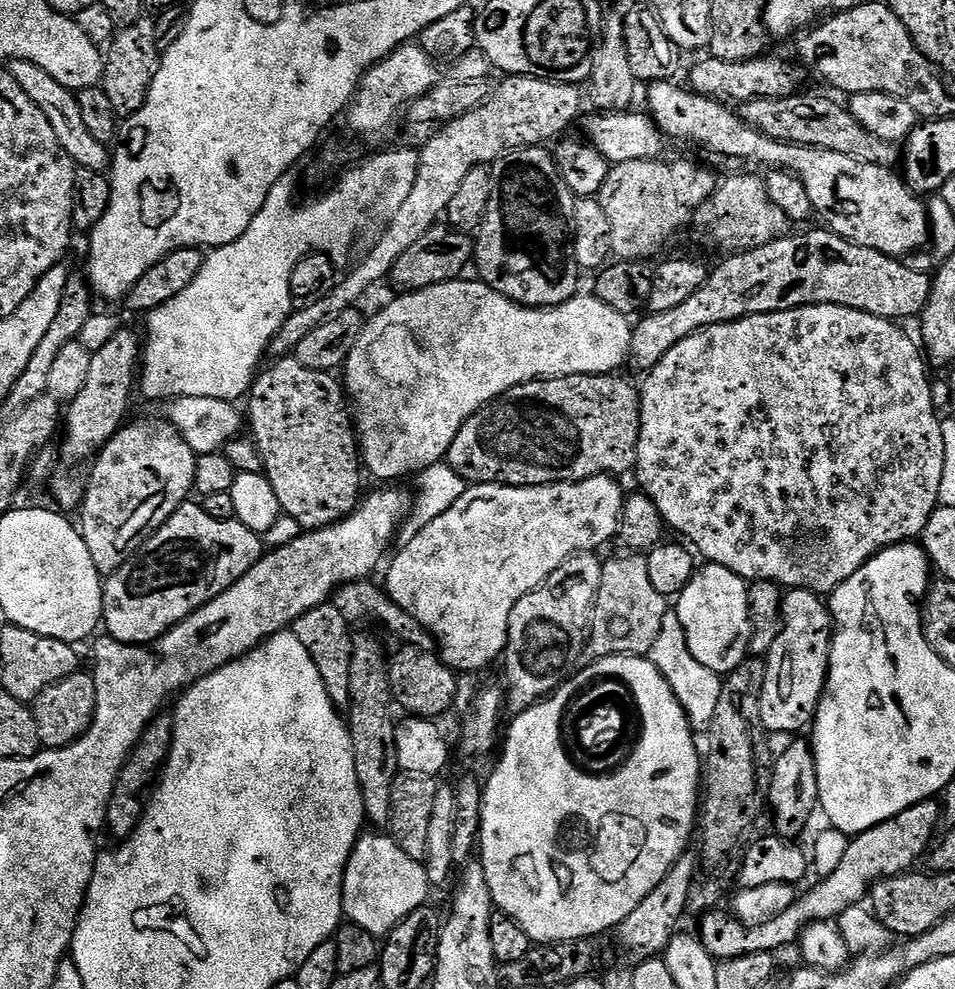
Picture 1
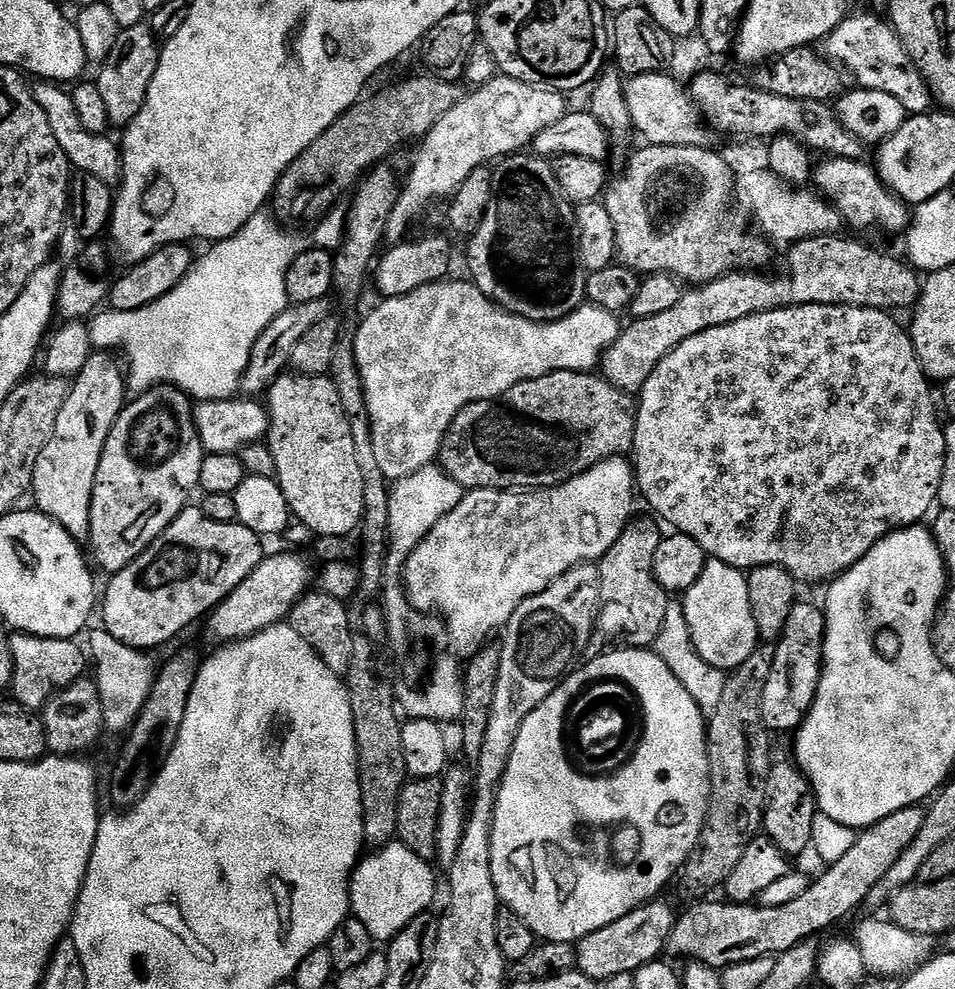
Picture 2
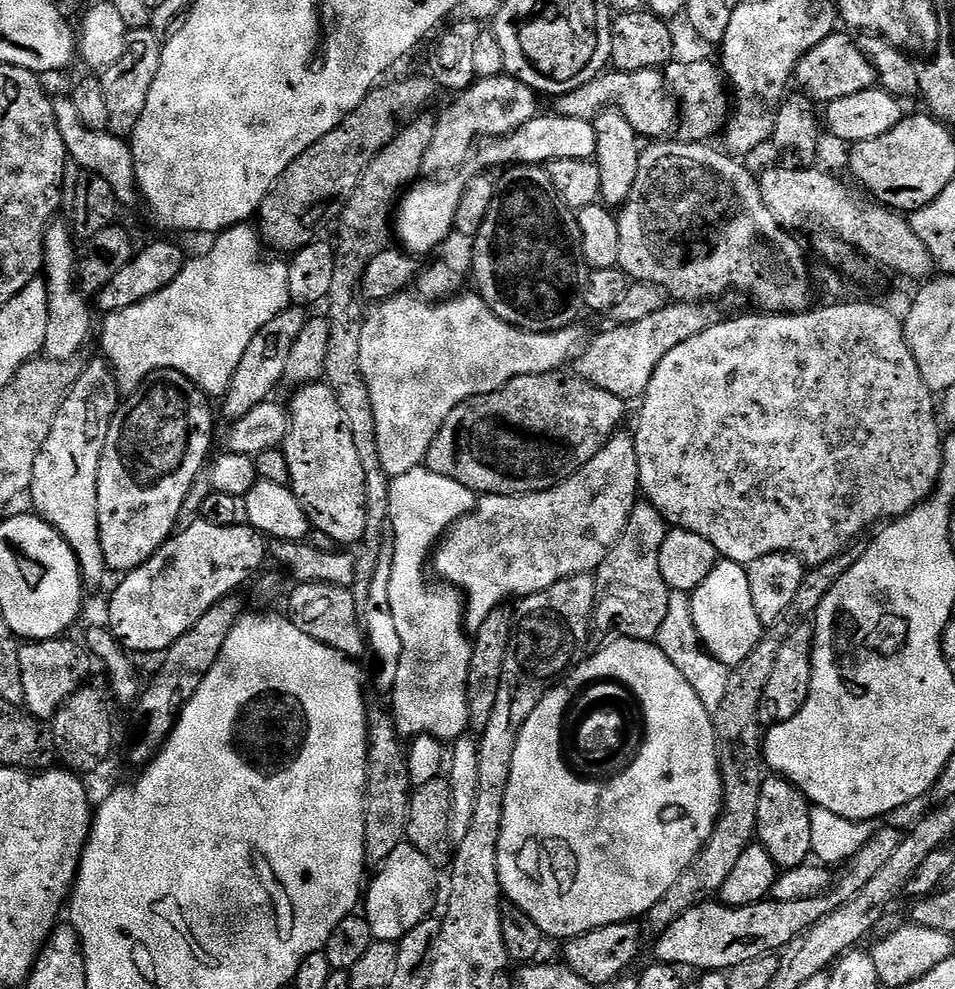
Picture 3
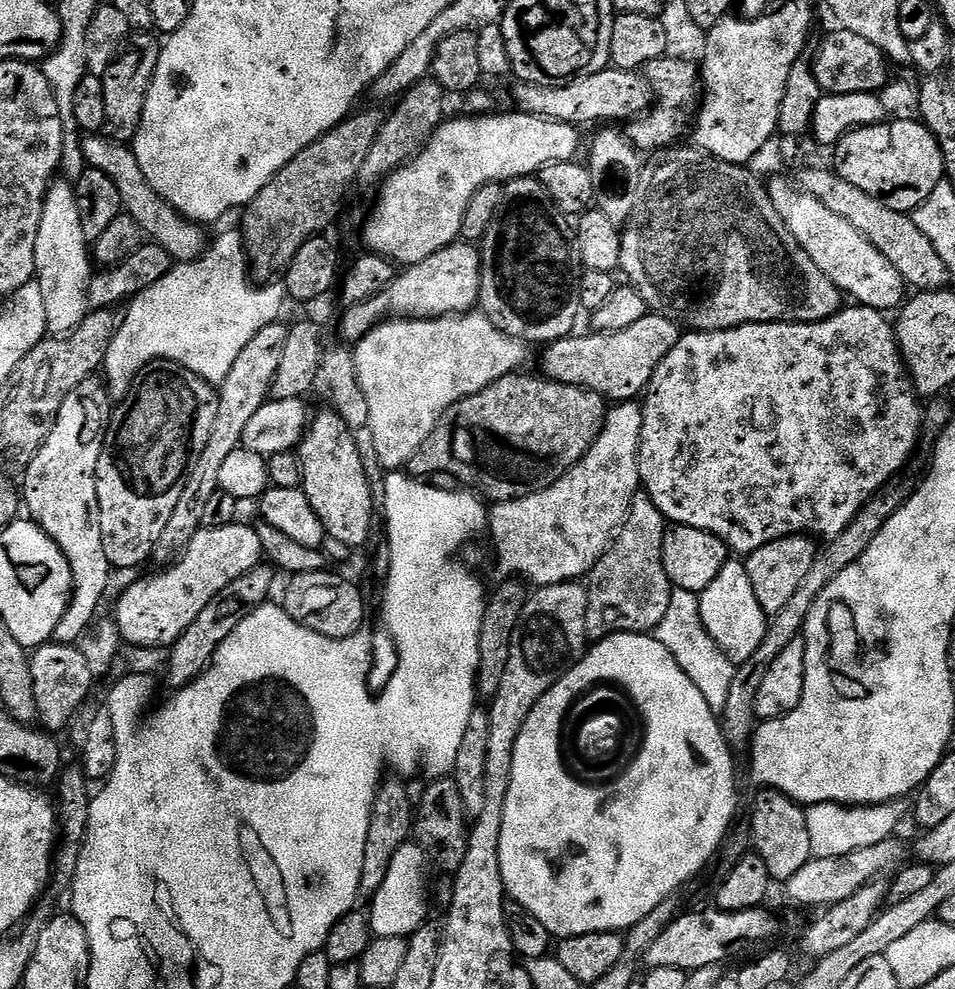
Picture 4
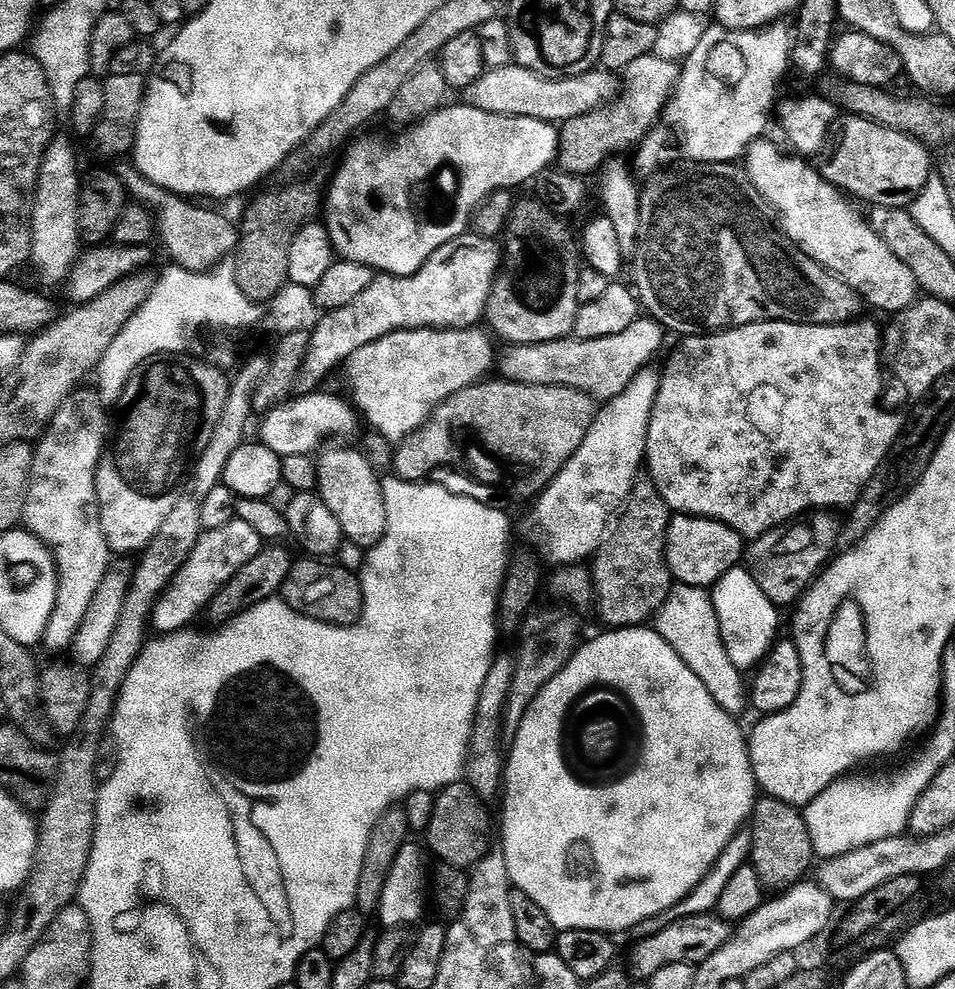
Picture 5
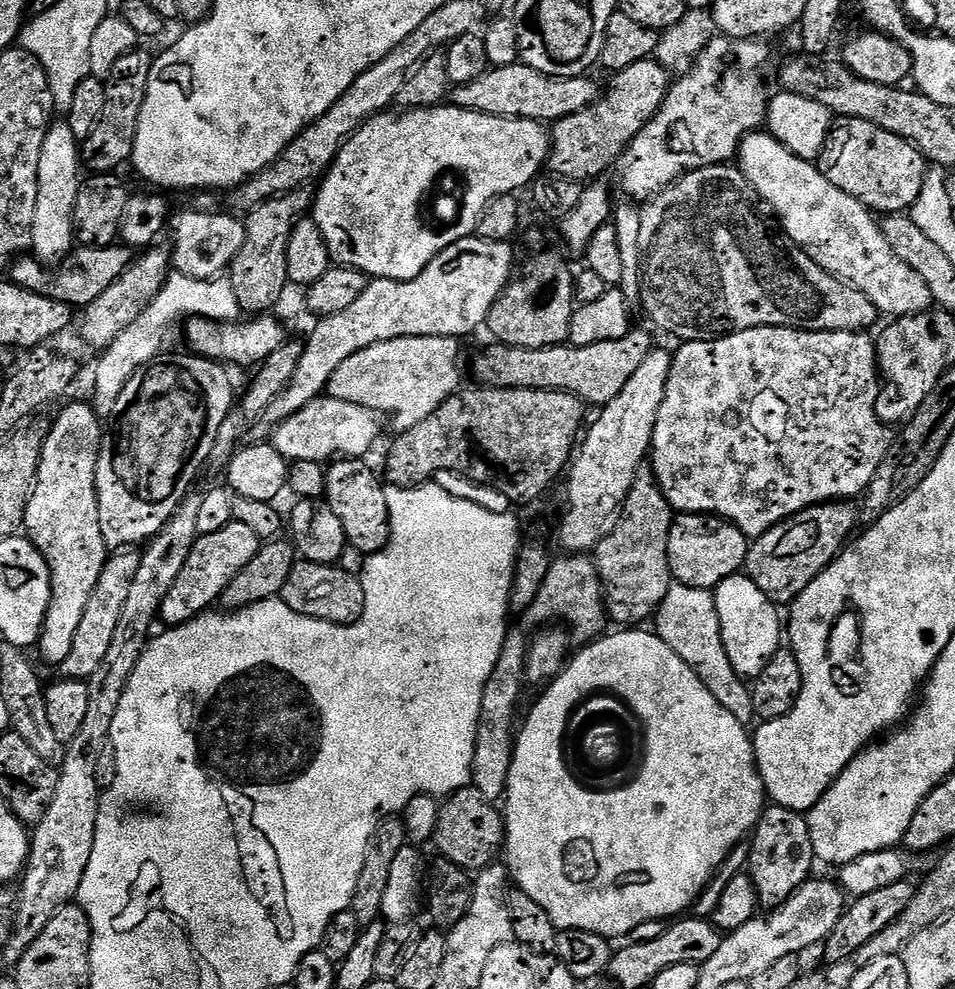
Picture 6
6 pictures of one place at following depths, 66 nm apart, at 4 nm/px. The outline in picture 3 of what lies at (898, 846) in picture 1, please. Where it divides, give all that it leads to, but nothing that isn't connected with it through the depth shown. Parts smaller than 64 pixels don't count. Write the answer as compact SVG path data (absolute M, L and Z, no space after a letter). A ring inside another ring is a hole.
M879 828L873 831L872 836L860 848L857 856L847 861L845 870L833 883L832 887L822 896L802 898L794 902L782 902L771 898L760 900L754 906L741 908L727 908L719 902L705 902L694 906L694 910L686 910L678 922L674 922L666 931L659 933L656 940L655 959L662 964L674 964L681 970L687 968L700 968L701 973L723 972L742 962L750 962L759 956L779 953L798 934L810 930L826 914L838 910L854 898L886 866L890 854L898 850L902 839L902 832L896 828Z

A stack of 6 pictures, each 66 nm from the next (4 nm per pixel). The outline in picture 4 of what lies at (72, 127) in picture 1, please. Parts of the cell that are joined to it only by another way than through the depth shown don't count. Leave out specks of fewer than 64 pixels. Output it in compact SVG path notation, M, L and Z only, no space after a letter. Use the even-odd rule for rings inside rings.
M88 134L83 137L84 158L89 168L97 168L102 170L102 174L106 174L106 178L110 178L110 182L114 182L114 186L118 186L118 194L122 198L122 209L130 218L134 218L134 222L140 227L141 233L151 243L162 246L162 250L166 250L166 254L170 254L173 261L181 264L189 264L191 260L197 260L198 257L204 255L206 251L206 239L204 240L205 229L197 224L195 220L187 220L181 216L180 211L174 206L170 206L164 201L159 194L149 186L146 182L146 174L142 174L142 166L138 166L138 158L135 151L127 144L119 144L113 140L109 140L103 134Z

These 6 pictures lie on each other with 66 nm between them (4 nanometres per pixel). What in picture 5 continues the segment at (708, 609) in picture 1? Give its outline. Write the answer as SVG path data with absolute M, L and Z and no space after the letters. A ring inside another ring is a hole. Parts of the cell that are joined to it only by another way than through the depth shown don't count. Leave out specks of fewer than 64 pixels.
M744 566L731 568L717 584L712 585L710 595L730 662L734 662L734 666L741 670L755 669L763 664L764 657L777 643L780 616L776 613L779 612L777 605L772 604L766 594L762 594L762 586L754 582L751 571Z

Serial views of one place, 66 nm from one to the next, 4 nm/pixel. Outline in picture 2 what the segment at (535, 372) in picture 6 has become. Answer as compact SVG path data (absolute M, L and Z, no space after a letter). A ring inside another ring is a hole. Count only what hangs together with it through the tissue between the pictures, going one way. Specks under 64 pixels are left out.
M815 236L805 240L797 240L787 249L788 269L781 276L764 276L760 270L737 270L727 272L709 284L692 286L685 291L682 298L678 298L675 306L665 310L662 314L654 314L651 318L633 319L632 325L625 327L620 336L603 354L602 375L618 390L629 394L638 394L644 389L646 378L654 374L658 362L666 358L686 338L694 338L694 334L702 334L714 326L726 326L730 322L738 322L742 318L750 318L754 314L773 312L779 308L795 308L798 304L845 304L851 308L879 308L881 310L896 310L892 308L911 309L920 299L922 287L921 277L915 268L903 260L895 260L876 248L867 248L856 240L844 240L839 236Z

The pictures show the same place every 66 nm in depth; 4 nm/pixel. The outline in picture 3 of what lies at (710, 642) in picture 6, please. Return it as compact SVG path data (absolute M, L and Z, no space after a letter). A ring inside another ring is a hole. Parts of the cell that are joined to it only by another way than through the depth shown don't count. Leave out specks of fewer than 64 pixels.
M669 591L666 618L658 630L654 643L659 648L660 655L670 658L674 670L682 674L682 678L690 686L692 695L702 701L702 706L706 706L708 712L716 713L726 695L726 686L730 682L730 669L722 662L718 662L718 658L711 656L698 638L692 613L692 597L689 593Z

